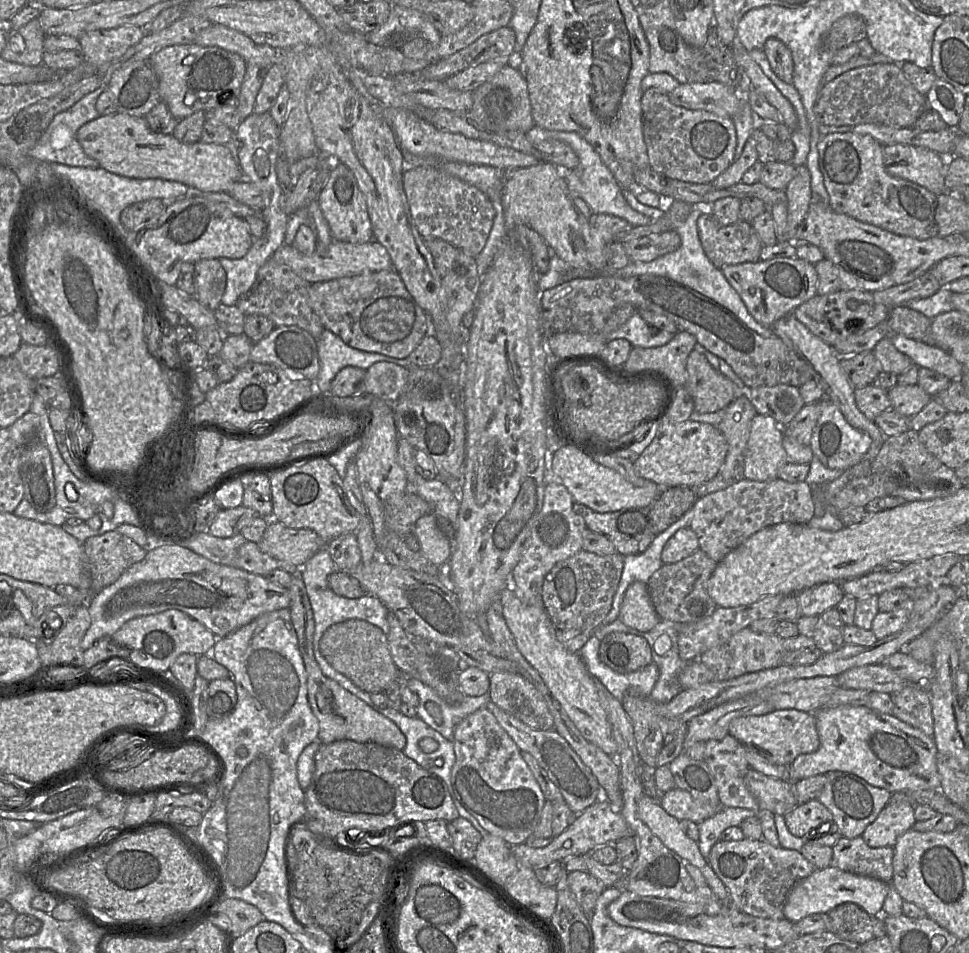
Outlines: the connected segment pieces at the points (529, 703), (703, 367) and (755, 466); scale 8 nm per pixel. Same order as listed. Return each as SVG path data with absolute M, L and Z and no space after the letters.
M498 671L490 674L490 700L536 730L554 728L553 717L538 690L519 673Z
M693 349L686 362L686 387L699 414L713 413L728 407L742 390L730 379L715 370L705 356Z
M761 414L753 418L745 452L745 478L754 481L779 478L779 468L788 463L783 438L783 428L774 418Z

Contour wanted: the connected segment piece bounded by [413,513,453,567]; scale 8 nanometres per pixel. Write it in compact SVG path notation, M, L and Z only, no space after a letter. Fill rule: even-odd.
M434 513L422 516L415 524L413 533L417 537L421 553L433 564L445 566L449 561L453 542L439 529Z

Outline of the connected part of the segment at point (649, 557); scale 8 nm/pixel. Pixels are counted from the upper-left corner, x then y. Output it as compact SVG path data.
M693 507L666 530L657 534L650 546L643 553L623 557L623 571L613 597L610 612L604 619L604 624L593 630L593 635L599 641L608 633L614 631L629 632L631 630L622 622L614 622L618 618L624 594L628 586L635 581L648 582L651 576L664 564L662 562L662 551L665 544L678 529L690 525L692 515Z

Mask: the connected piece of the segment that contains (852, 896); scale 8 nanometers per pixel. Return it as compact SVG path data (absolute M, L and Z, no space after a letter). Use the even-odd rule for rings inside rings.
M829 867L816 870L807 878L798 881L787 895L783 913L785 919L796 923L812 914L825 914L840 904L854 903L872 916L881 916L888 891L889 884L876 878Z

